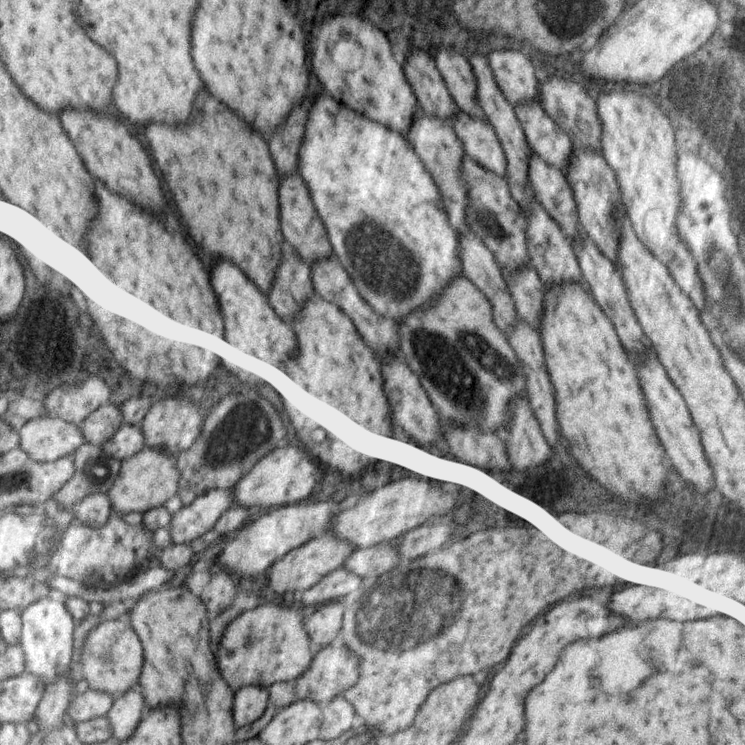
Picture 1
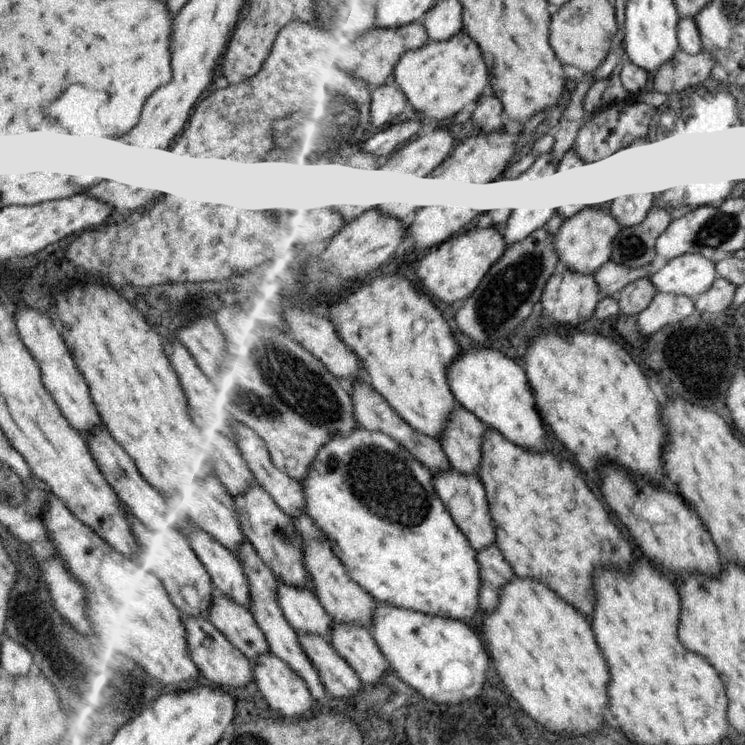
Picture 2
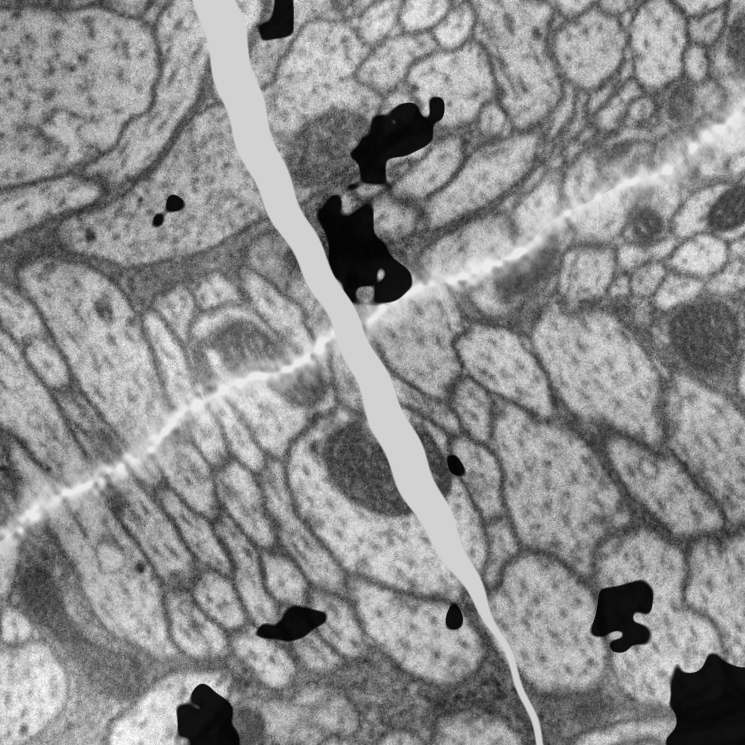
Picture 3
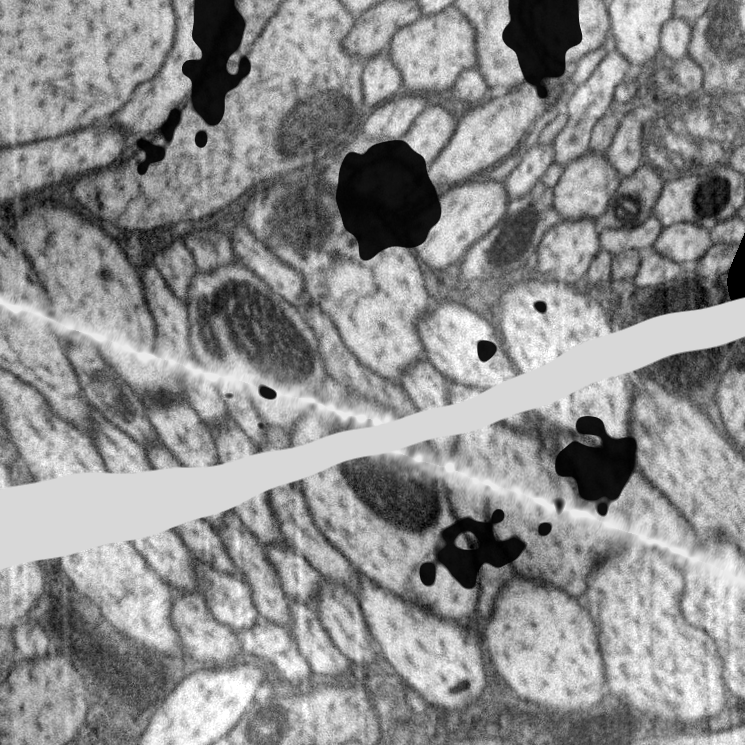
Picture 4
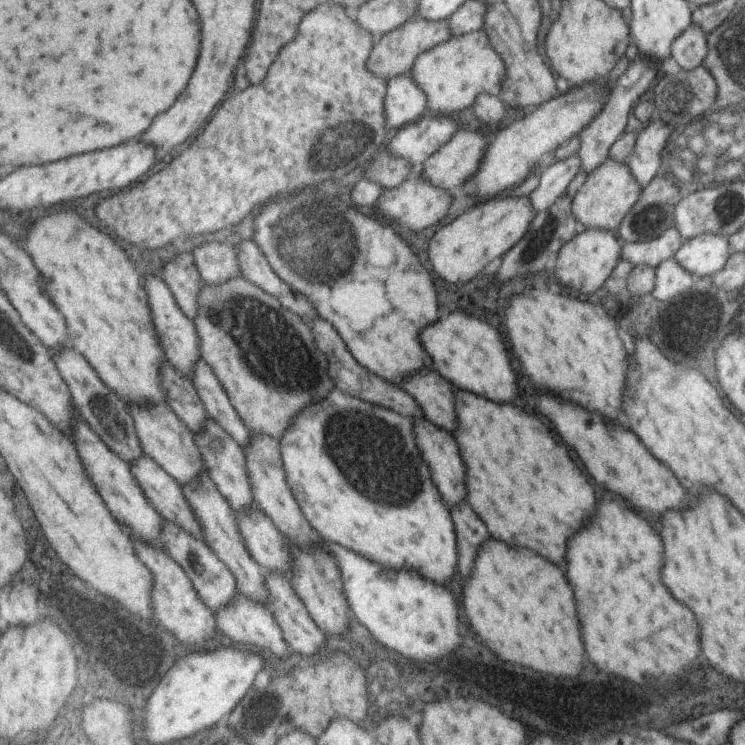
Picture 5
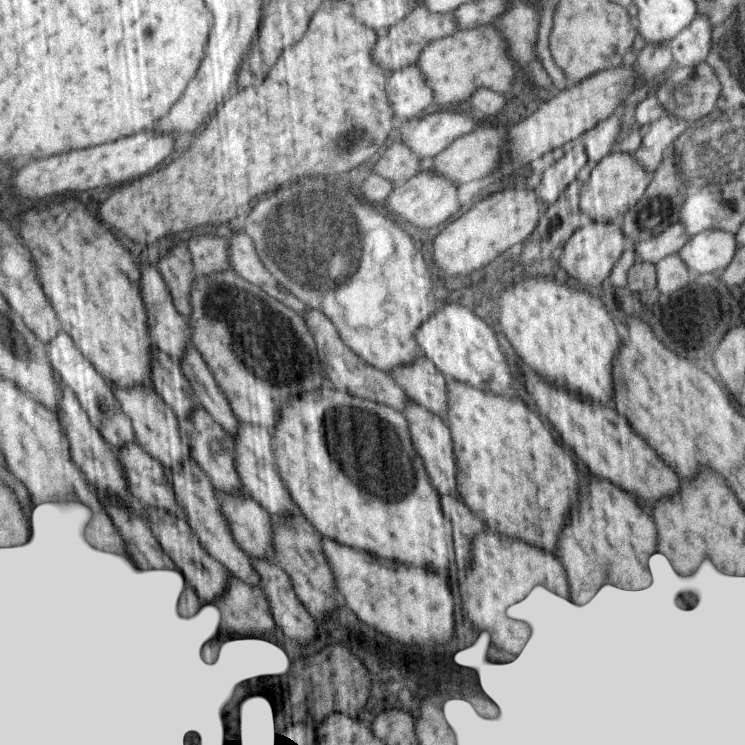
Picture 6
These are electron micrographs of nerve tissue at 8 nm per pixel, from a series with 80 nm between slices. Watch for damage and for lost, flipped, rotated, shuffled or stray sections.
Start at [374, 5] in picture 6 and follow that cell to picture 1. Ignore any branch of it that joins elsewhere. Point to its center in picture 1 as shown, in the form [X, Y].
[335, 717]

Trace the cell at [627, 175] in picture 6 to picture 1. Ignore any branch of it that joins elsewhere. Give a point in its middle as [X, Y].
[144, 481]

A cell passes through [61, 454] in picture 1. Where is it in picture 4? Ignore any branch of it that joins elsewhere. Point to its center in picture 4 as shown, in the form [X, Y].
[683, 242]

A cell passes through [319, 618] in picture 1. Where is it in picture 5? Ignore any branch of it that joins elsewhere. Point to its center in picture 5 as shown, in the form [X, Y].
[406, 102]

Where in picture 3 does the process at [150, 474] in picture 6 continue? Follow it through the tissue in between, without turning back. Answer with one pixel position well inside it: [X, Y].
[199, 532]

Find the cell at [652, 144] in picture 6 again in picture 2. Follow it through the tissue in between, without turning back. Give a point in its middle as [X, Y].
[630, 206]

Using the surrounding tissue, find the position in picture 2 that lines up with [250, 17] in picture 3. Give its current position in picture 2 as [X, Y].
[236, 12]

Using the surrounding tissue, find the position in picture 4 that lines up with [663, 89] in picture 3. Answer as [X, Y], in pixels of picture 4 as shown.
[641, 73]

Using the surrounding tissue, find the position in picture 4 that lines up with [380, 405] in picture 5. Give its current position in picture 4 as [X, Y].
[366, 390]

